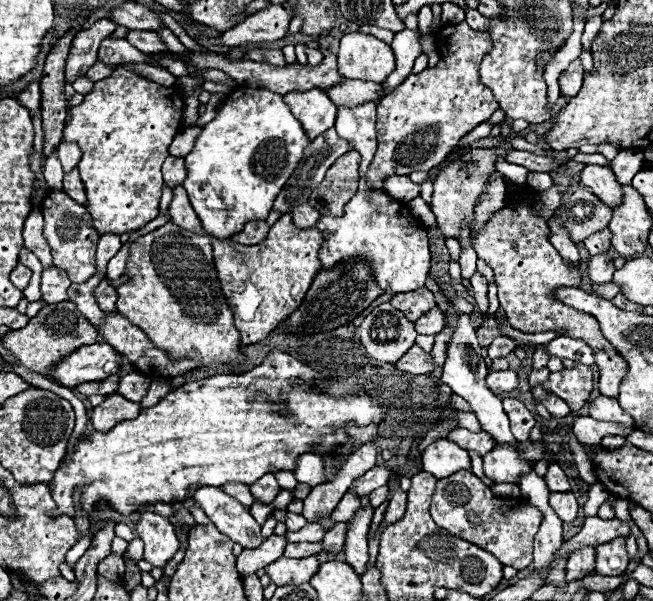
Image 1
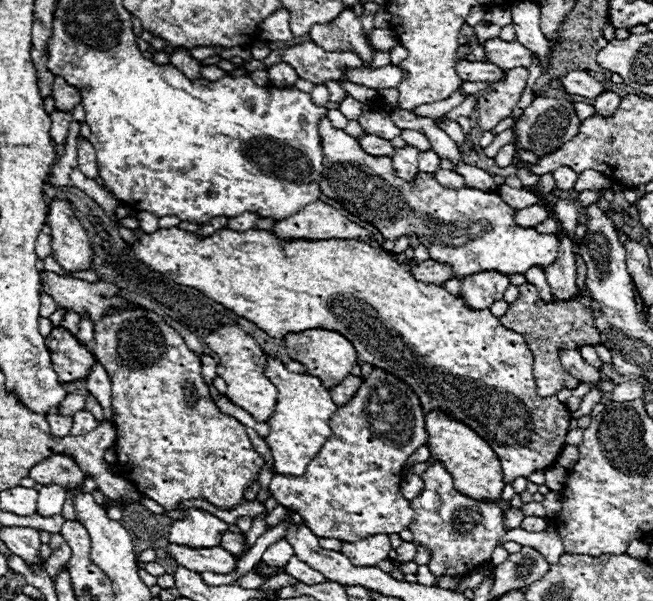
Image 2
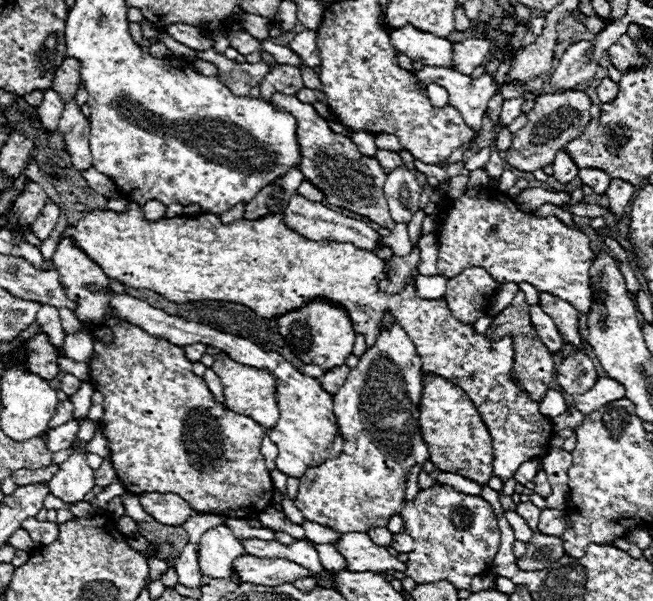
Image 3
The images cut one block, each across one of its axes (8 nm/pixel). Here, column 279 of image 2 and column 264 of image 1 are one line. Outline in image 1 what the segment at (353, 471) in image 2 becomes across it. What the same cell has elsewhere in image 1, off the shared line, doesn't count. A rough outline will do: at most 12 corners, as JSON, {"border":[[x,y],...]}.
{"border":[[274,474],[250,484],[254,498],[270,504],[280,492]]}

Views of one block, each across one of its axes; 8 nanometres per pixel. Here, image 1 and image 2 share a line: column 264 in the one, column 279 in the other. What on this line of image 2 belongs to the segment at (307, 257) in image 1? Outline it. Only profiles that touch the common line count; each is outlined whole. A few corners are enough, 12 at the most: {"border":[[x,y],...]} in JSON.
{"border":[[134,232],[130,256],[274,338],[346,336],[504,482],[572,420],[524,336],[378,244]]}

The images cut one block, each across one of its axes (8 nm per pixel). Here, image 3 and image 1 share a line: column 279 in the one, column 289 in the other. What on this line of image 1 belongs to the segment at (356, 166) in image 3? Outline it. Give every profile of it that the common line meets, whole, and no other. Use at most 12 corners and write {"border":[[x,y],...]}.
{"border":[[320,88],[290,92],[284,102],[308,138],[334,126],[336,106]]}

